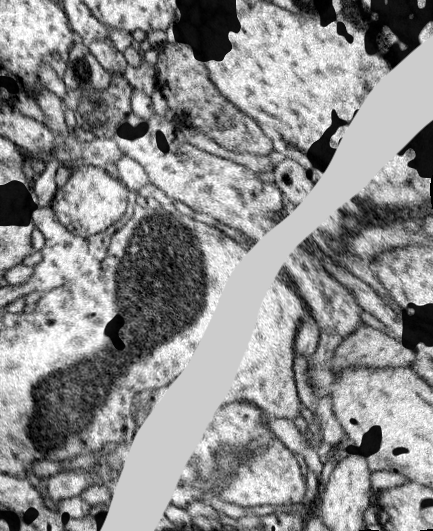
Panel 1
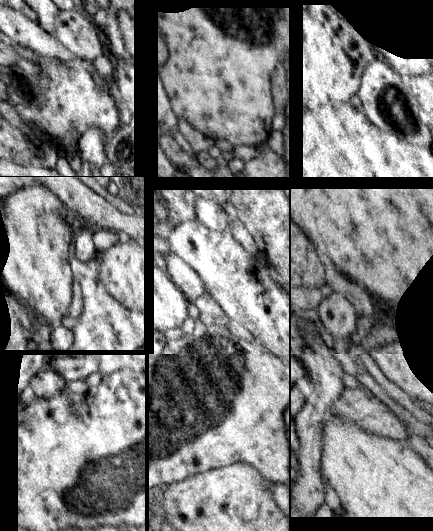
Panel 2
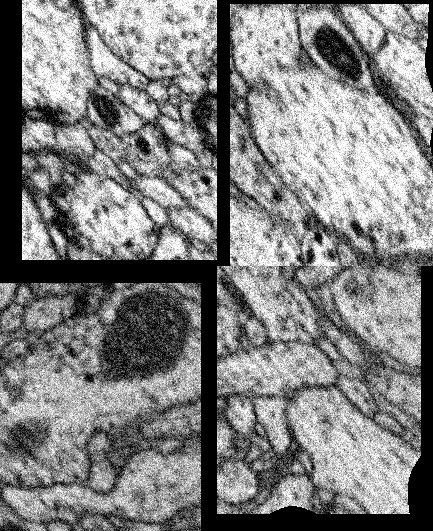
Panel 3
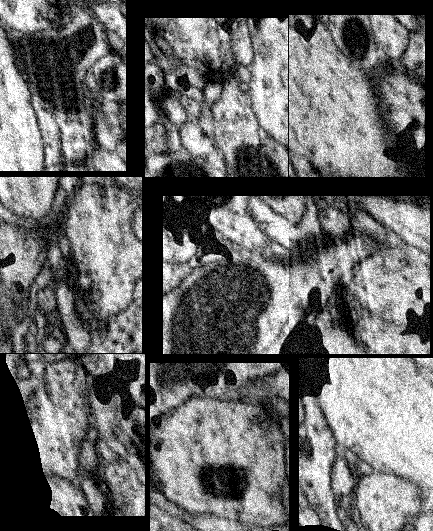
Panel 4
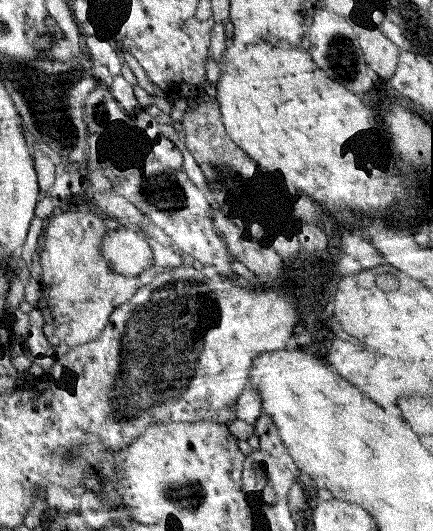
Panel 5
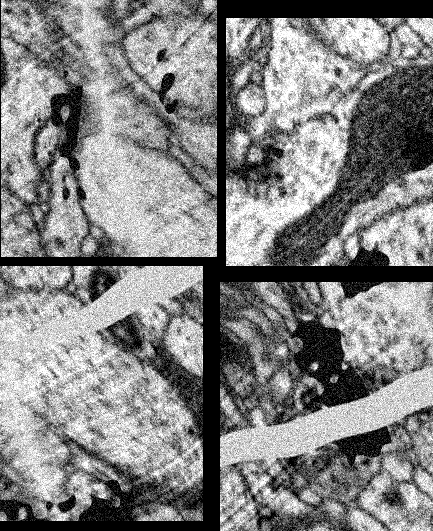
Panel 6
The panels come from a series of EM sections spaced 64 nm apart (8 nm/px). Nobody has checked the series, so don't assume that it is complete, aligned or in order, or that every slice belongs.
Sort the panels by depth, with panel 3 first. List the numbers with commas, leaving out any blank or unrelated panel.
3, 1, 2, 6, 5, 4

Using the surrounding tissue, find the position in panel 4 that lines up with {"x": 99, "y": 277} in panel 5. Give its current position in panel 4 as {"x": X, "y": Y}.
{"x": 124, "y": 251}

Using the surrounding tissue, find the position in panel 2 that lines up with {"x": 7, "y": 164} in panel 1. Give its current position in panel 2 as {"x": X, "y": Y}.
{"x": 50, "y": 217}

